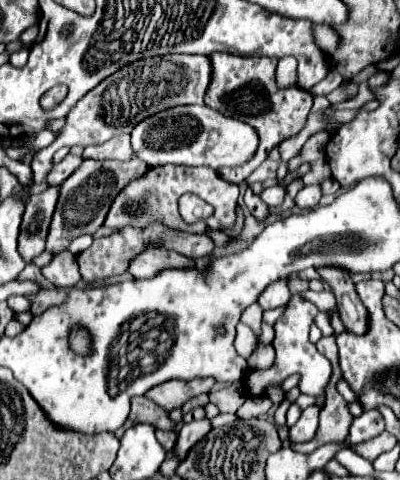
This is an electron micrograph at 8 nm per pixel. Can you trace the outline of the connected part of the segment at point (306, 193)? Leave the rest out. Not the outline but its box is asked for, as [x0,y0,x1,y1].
[294,185,322,209]

